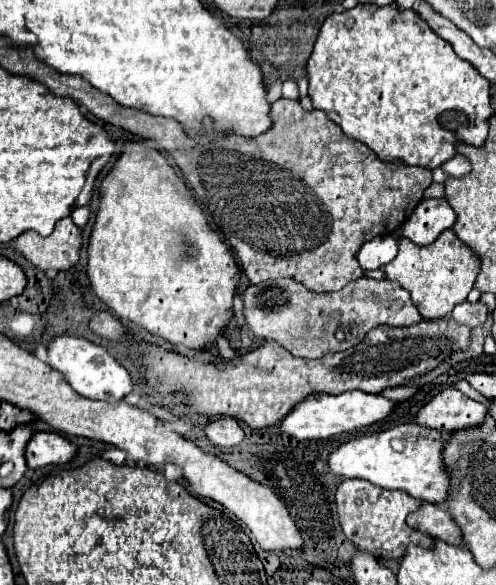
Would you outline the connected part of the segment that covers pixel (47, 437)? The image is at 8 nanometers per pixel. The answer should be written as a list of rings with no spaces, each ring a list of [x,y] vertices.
[[[35,431],[25,447],[25,459],[31,469],[43,465],[61,465],[75,455],[75,447],[59,433]]]

